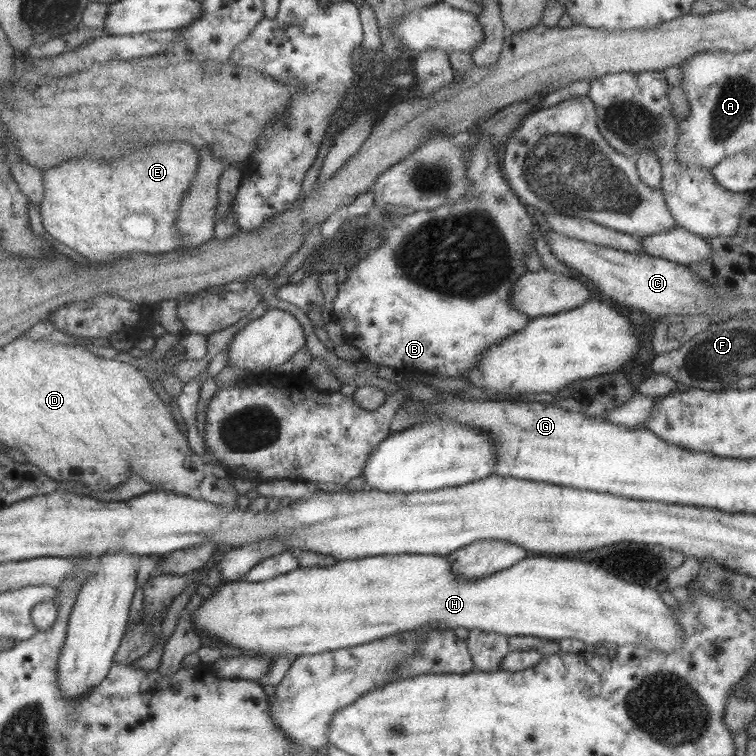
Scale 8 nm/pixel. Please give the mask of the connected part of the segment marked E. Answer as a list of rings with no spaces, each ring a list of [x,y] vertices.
[[[153,144],[149,148],[127,154],[113,164],[97,164],[95,160],[69,160],[57,168],[43,172],[43,200],[39,214],[45,234],[76,258],[92,262],[113,262],[129,252],[163,253],[179,246],[179,233],[173,227],[177,208],[195,178],[199,156],[189,144]]]

